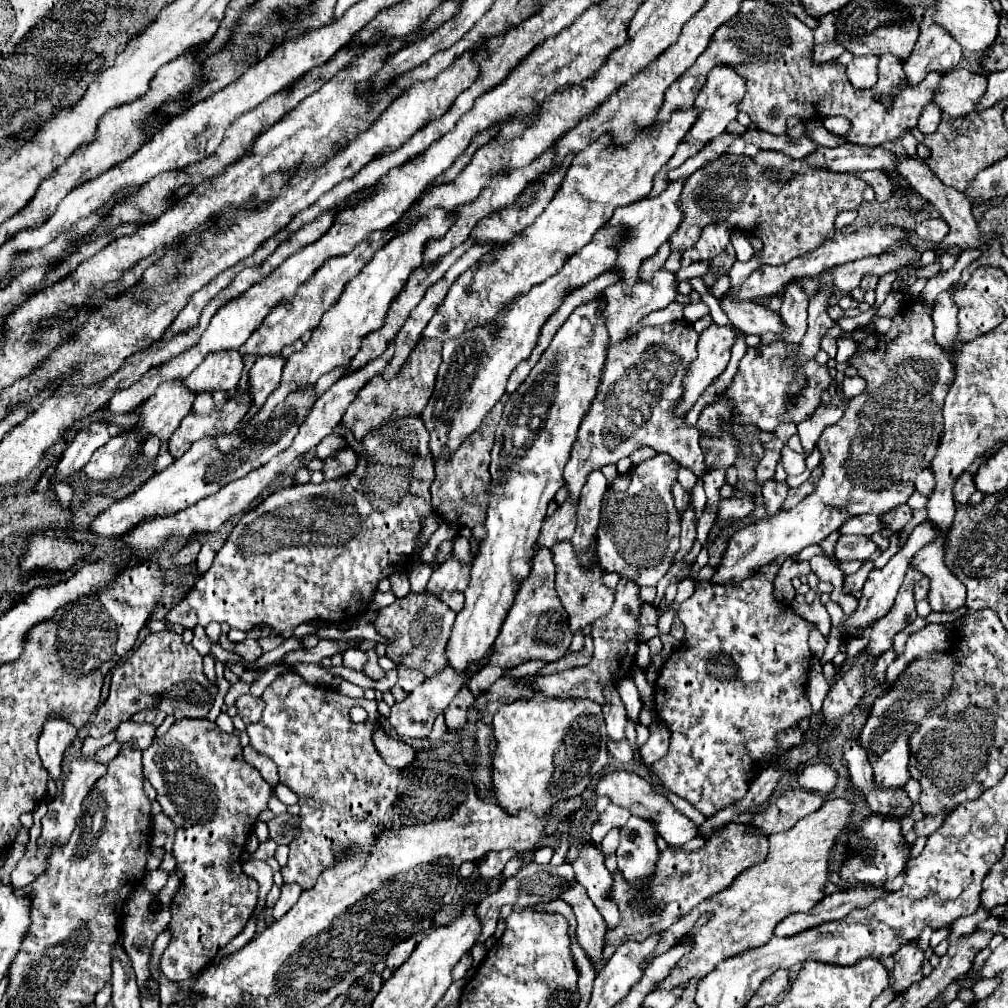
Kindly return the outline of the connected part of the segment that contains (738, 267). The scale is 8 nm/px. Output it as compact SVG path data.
M753 255L749 261L741 263L741 261L735 261L735 265L731 267L729 271L729 277L731 277L731 287L739 287L757 267L761 267L761 259L757 259L757 255Z

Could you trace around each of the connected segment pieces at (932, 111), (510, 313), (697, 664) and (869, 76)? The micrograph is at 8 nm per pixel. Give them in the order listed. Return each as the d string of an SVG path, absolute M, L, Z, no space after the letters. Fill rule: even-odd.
M931 103L931 105L925 107L925 111L921 113L917 127L919 127L921 133L935 133L937 127L939 127L939 123L941 123L941 109L939 109L935 103Z
M621 227L599 229L593 235L593 243L585 245L581 251L577 251L577 255L571 255L569 263L565 263L565 267L557 275L545 279L545 283L539 283L529 293L517 297L513 305L509 305L507 311L497 317L495 323L501 327L497 337L479 327L473 331L465 331L459 339L443 343L443 363L439 367L435 391L421 415L423 425L431 433L429 449L433 453L435 463L443 461L445 449L457 451L463 439L469 437L481 425L483 417L505 395L509 375L521 361L531 355L537 345L537 337L543 323L559 309L565 295L589 283L613 265L615 251L611 249L611 245L615 245L623 235L625 231L621 231Z
M769 563L767 567L757 571L757 575L745 579L739 585L721 587L721 585L711 583L711 581L699 581L695 585L695 593L679 605L681 609L677 609L677 617L685 625L685 641L683 641L683 645L679 649L673 651L673 655L667 659L667 663L659 671L659 679L655 681L655 711L657 711L657 717L671 731L671 747L669 747L669 753L663 759L653 763L653 769L657 771L661 783L671 793L687 799L705 817L711 817L717 811L725 809L727 805L733 805L739 799L743 799L747 795L747 791L749 791L749 783L753 783L753 779L765 767L777 767L783 761L783 757L775 757L775 753L779 749L779 735L789 731L789 729L797 729L799 721L811 715L811 703L805 699L807 673L809 673L809 667L811 667L811 649L809 649L807 639L809 639L809 633L815 629L815 623L799 617L789 605L783 605L783 603L775 601L775 597L773 597L773 579L777 577L779 569L781 569L779 563Z
M863 55L863 57L853 57L853 61L847 65L847 77L853 83L853 87L859 89L869 89L877 81L877 63L879 57Z

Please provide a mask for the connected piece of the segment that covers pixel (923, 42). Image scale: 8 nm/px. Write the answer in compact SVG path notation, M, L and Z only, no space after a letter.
M927 11L923 21L921 21L921 35L919 41L911 53L911 57L905 61L905 73L907 73L907 81L909 83L921 83L921 79L925 79L925 75L929 71L951 71L957 67L959 59L961 59L961 45L957 41L953 41L953 37L949 35L949 31L945 31L945 27L937 27L937 23L933 23L933 19L929 19L929 15L933 15L933 11Z

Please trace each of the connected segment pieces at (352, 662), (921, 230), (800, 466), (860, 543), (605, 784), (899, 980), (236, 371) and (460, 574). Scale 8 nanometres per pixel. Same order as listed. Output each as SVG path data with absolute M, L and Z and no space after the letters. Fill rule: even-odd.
M347 649L342 657L345 667L357 669L357 671L361 671L365 667L365 663L367 663L367 653L361 651L361 649Z
M937 217L937 219L925 219L923 223L919 223L915 227L915 233L921 239L929 241L929 243L939 243L949 233L949 227L947 227L945 219L941 219L941 217Z
M787 445L781 449L781 461L787 475L801 475L805 471L805 457L789 449Z
M841 535L837 541L837 559L839 561L865 561L875 553L877 545L861 535Z
M611 771L607 775L603 775L595 787L595 797L607 797L611 803L615 805L621 805L621 807L627 807L631 809L633 815L639 815L639 817L647 817L647 819L653 819L657 823L657 831L659 835L669 843L669 845L683 845L685 841L689 841L691 837L697 835L697 825L687 819L683 813L679 813L677 809L673 809L673 805L659 793L653 791L651 783L641 779L639 775L635 773L629 773L629 771Z
M909 941L905 943L895 955L895 967L893 967L893 975L895 975L895 991L903 991L907 989L911 983L919 981L923 975L921 975L921 963L923 963L923 949L915 943L915 941Z
M221 351L217 355L207 355L207 359L183 381L183 385L193 393L213 393L213 391L233 391L241 379L243 361L237 351Z
M449 555L445 559L445 563L441 563L435 573L431 575L429 583L427 583L427 591L437 595L441 591L463 591L469 583L469 575L471 575L471 563L457 563L457 559L453 559L453 555Z

